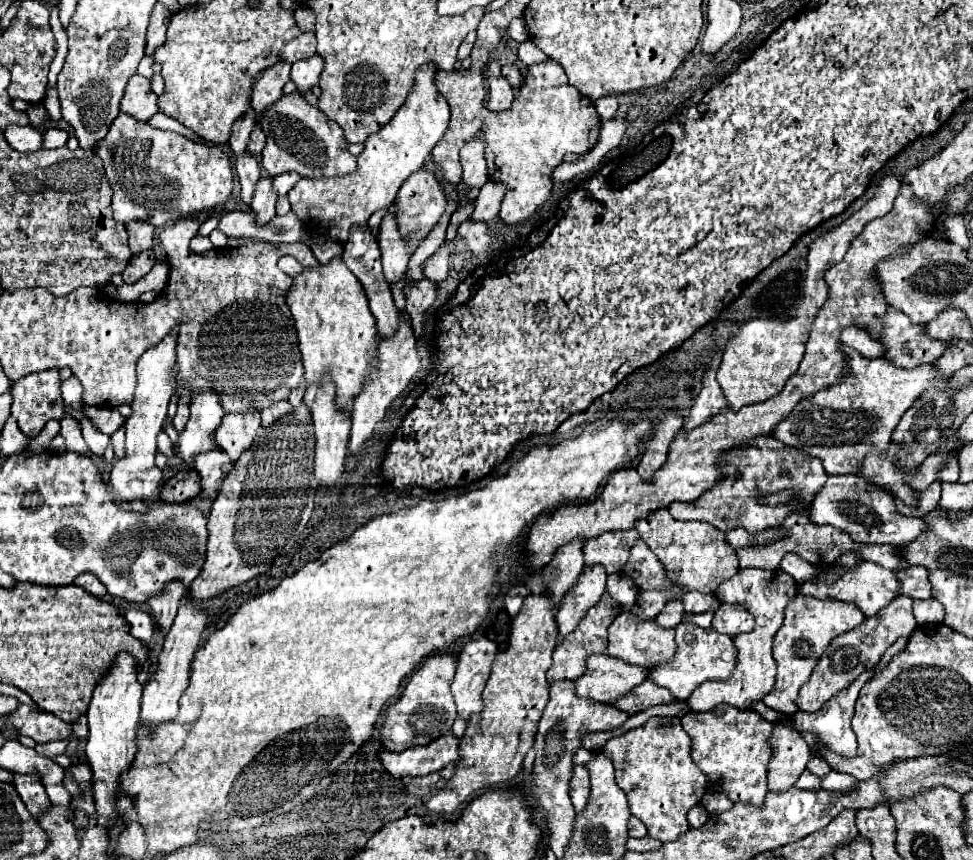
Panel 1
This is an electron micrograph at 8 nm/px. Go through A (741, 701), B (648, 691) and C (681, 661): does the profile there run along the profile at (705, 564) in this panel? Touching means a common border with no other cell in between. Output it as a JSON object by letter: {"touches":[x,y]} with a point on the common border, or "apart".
{"A":{"touches":[726,579]},"B":"apart","C":"apart"}

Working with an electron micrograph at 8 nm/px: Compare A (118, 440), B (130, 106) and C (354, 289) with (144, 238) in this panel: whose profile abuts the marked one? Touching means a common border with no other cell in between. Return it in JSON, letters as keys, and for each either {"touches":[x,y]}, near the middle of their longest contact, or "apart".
{"A":"apart","B":"apart","C":"apart"}

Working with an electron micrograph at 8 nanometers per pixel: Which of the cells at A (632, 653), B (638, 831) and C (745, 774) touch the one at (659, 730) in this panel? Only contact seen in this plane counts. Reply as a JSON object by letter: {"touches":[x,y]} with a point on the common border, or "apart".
{"A":"apart","B":{"touches":[642,822]},"C":{"touches":[690,754]}}

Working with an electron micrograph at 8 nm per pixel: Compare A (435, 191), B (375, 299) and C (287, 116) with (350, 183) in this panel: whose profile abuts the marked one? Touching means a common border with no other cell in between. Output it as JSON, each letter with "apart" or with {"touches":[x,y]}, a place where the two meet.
{"A":{"touches":[404,182]},"B":{"touches":[349,231]},"C":{"touches":[333,176]}}

